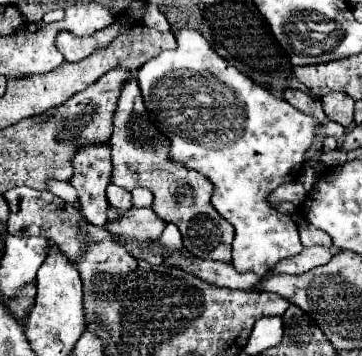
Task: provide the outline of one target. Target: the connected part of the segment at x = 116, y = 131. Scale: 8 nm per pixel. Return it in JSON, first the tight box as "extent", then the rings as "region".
{"extent":[109,77,235,263],"region":[[[131,77],[121,87],[109,147],[113,161],[111,181],[115,185],[127,191],[135,187],[151,189],[151,193],[155,195],[153,211],[163,221],[175,223],[179,227],[183,235],[183,245],[189,253],[201,259],[231,263],[231,241],[235,237],[235,229],[221,215],[217,215],[211,205],[211,195],[215,187],[205,177],[201,177],[201,173],[195,173],[187,165],[181,165],[169,157],[169,139],[149,119],[135,77]]]}

